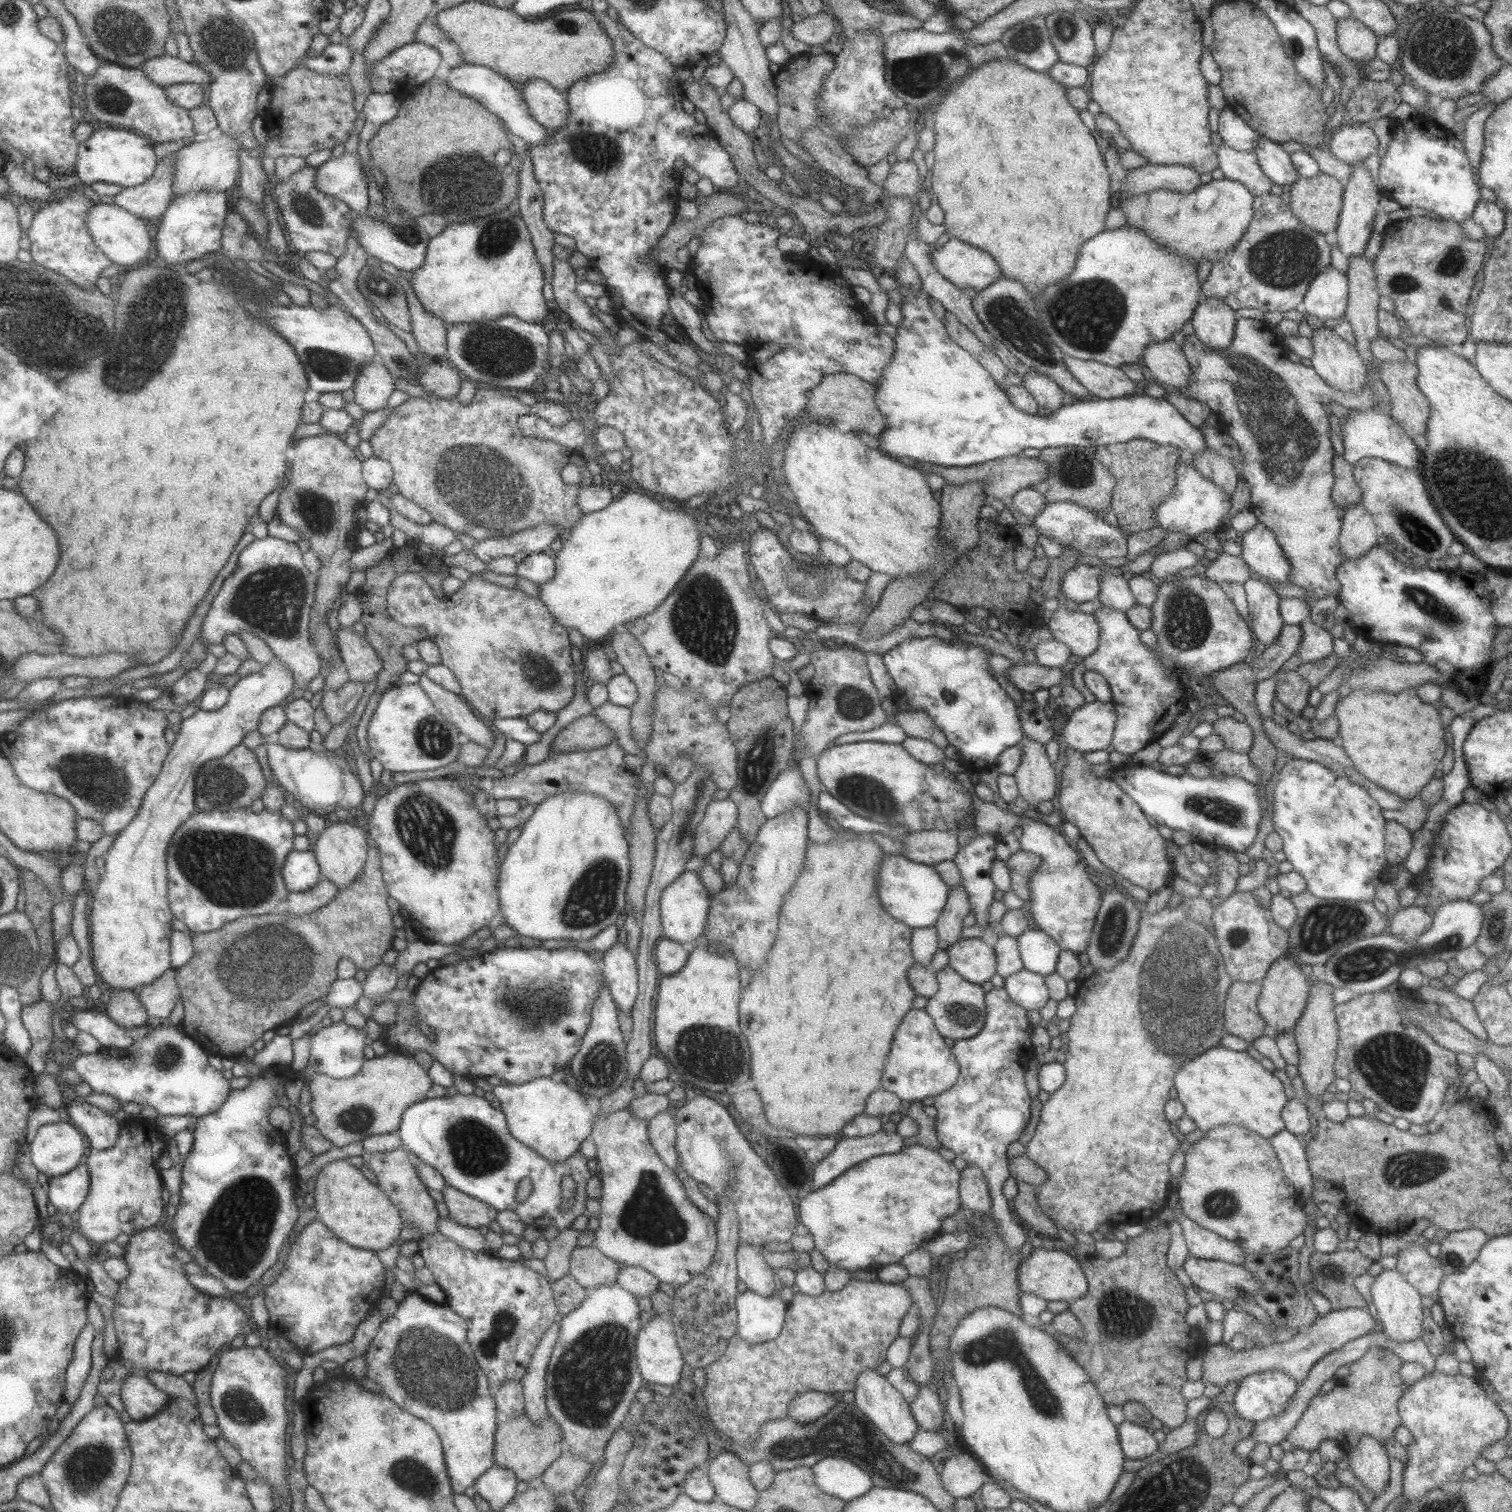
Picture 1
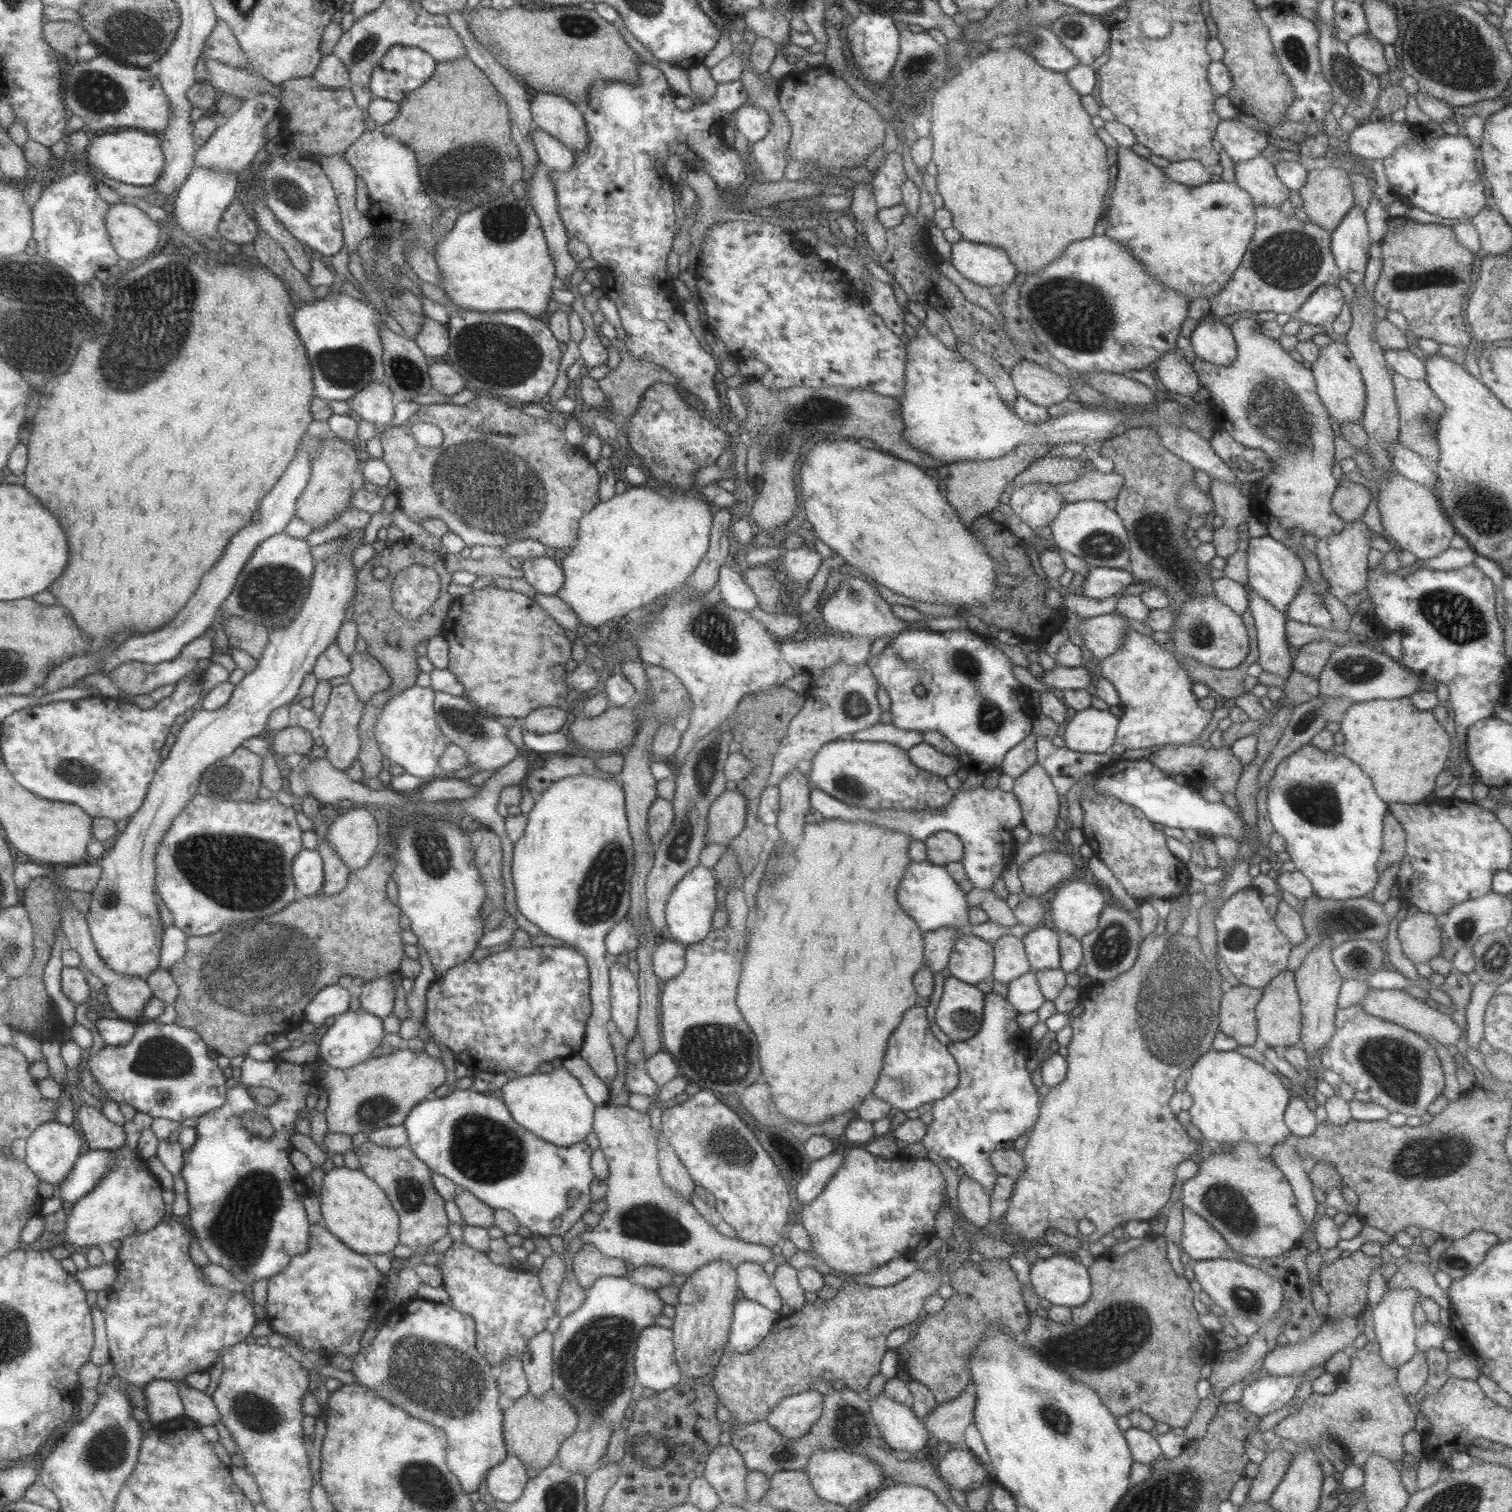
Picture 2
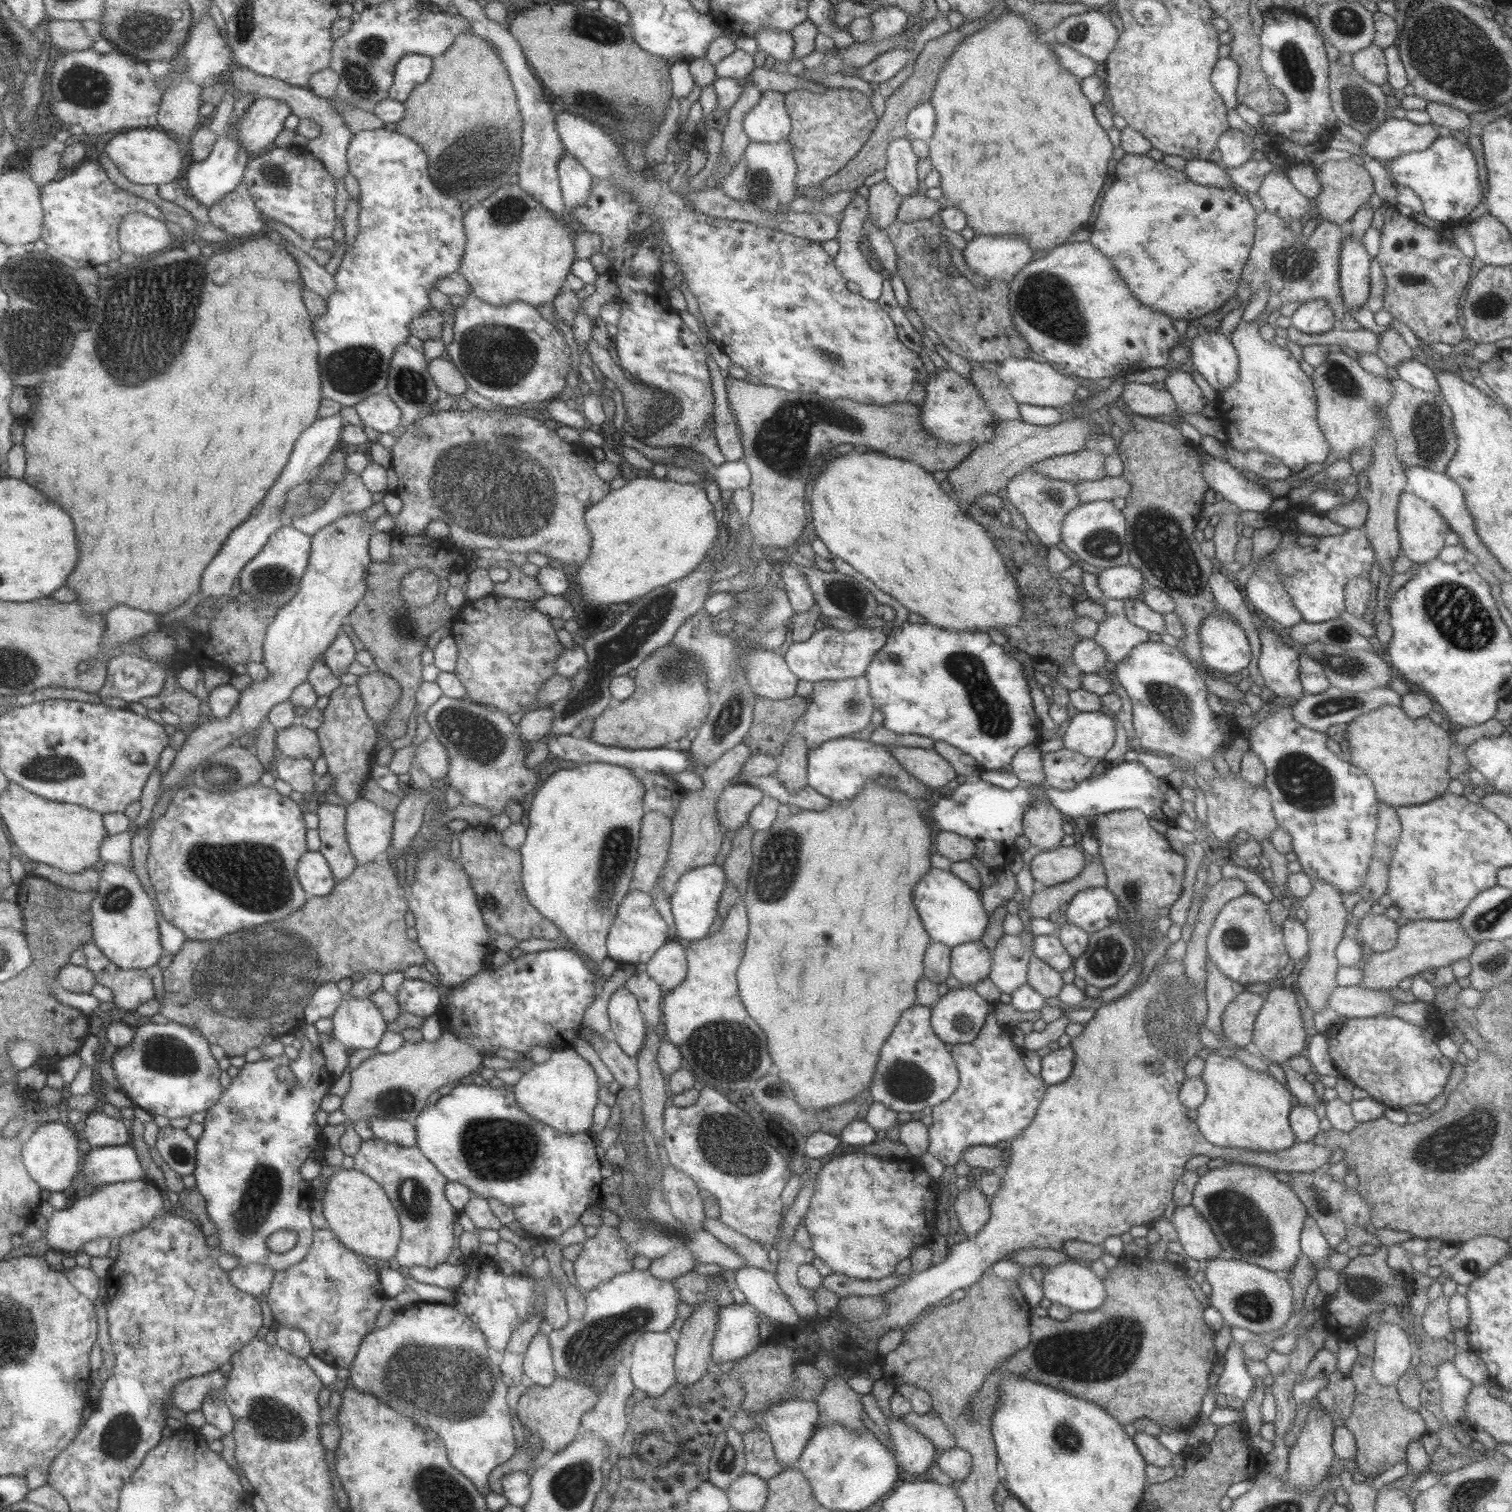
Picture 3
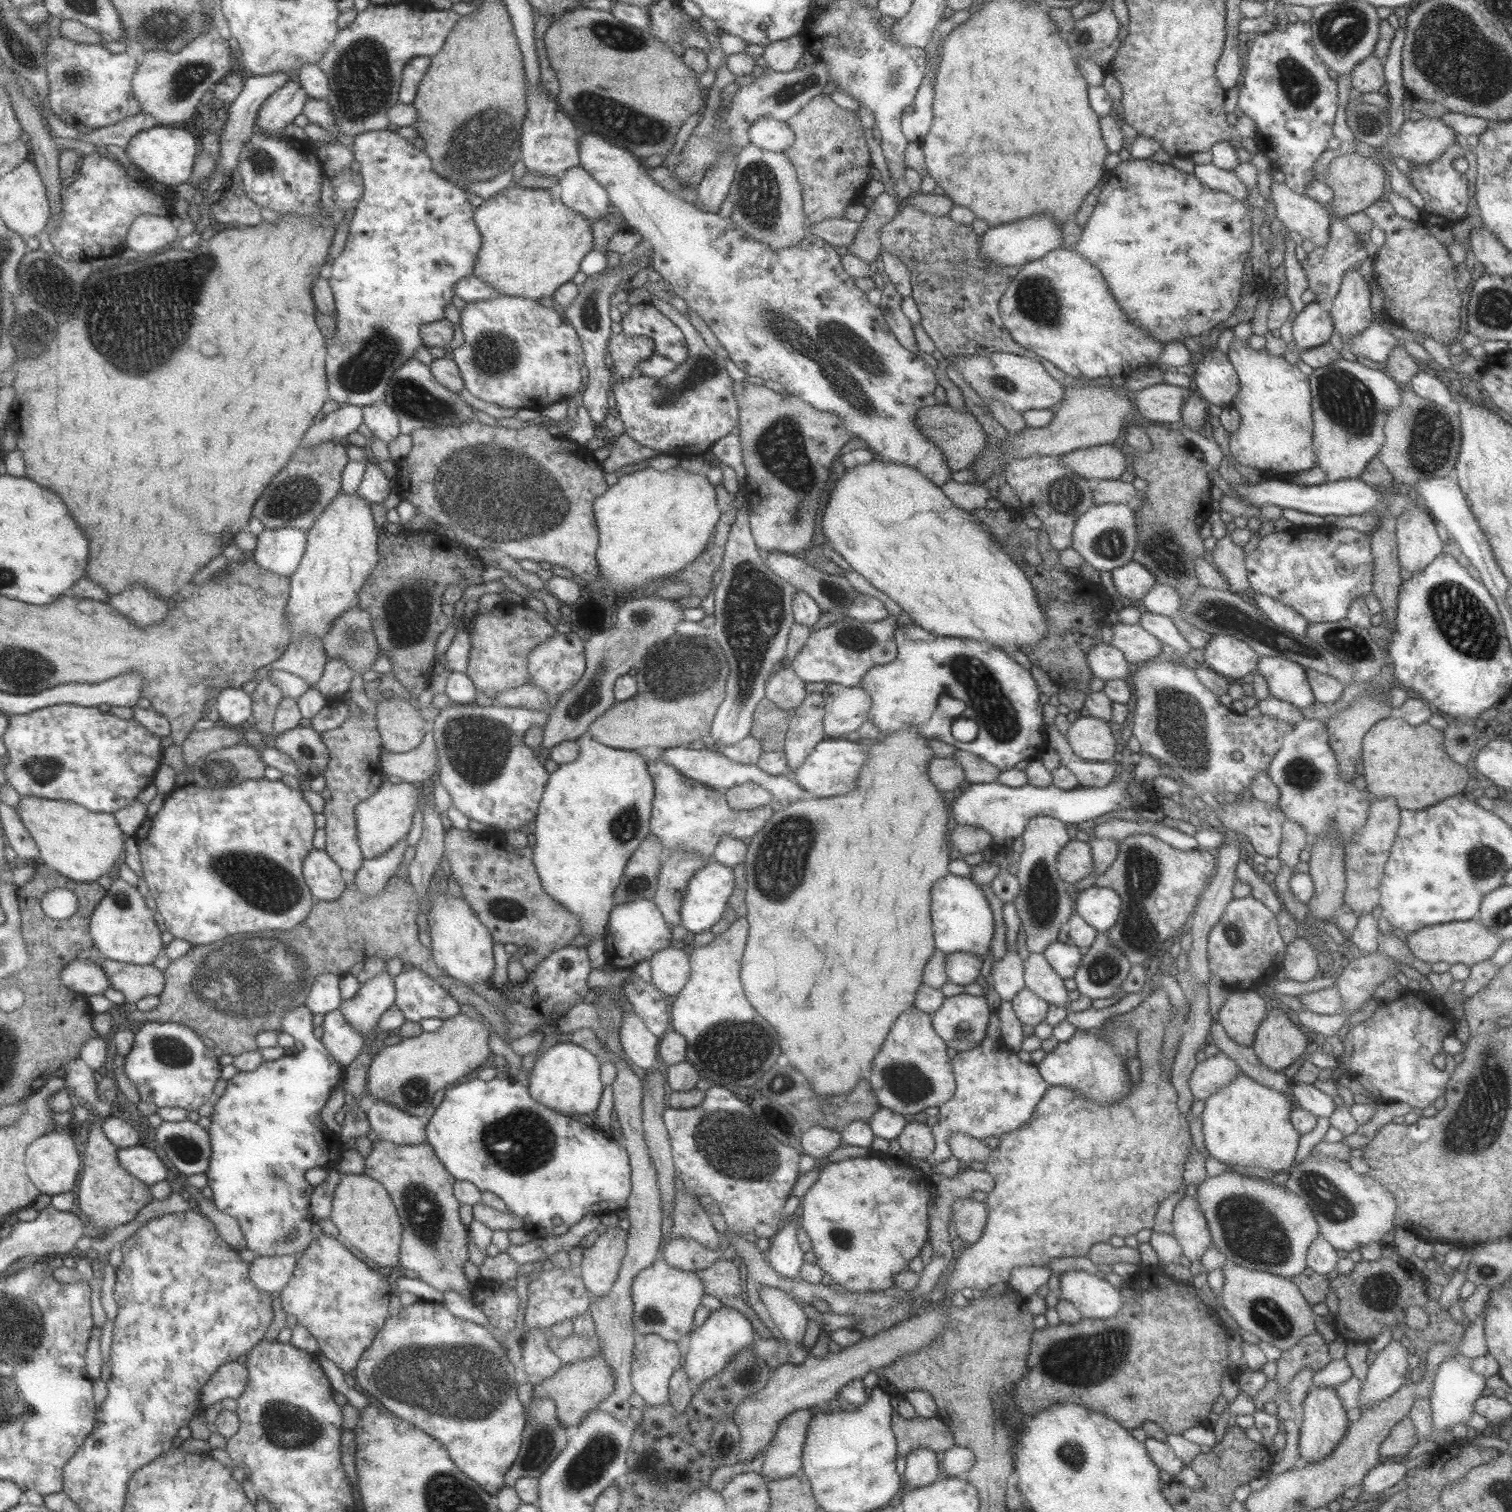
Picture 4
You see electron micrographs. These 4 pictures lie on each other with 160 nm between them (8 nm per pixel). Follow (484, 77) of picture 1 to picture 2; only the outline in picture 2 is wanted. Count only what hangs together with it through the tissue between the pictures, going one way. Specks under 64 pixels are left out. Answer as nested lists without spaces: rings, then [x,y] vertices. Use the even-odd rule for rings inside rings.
[[[537,127],[530,130],[529,134],[541,164],[557,171],[567,171],[574,164],[575,152],[560,143],[560,140]]]

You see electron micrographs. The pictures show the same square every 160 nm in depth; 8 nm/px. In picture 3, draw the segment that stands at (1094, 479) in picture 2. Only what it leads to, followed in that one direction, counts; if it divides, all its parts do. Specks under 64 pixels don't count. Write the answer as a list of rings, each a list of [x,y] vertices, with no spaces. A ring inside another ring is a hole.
[[[1123,475],[1105,476],[1095,481],[1074,482],[1080,502],[1089,503],[1097,500],[1113,501],[1115,498],[1124,499],[1130,494],[1132,485]]]

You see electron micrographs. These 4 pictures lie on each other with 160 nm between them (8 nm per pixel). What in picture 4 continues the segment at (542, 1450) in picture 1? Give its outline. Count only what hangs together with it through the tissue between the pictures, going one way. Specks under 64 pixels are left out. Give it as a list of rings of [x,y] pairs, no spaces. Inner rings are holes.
[[[599,1354],[586,1360],[562,1365],[554,1376],[534,1384],[531,1398],[554,1400],[557,1419],[565,1428],[571,1428],[580,1424],[590,1412],[599,1406],[600,1402],[606,1400],[606,1397],[612,1394],[614,1385],[612,1369],[607,1366],[603,1355]]]

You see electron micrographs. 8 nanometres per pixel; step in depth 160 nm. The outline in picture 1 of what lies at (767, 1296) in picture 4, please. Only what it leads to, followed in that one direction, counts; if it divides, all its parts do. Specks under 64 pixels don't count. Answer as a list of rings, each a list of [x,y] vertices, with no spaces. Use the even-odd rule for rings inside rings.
[[[740,1243],[737,1248],[737,1277],[748,1290],[762,1296],[773,1295],[775,1275],[776,1270],[767,1263],[760,1246]]]

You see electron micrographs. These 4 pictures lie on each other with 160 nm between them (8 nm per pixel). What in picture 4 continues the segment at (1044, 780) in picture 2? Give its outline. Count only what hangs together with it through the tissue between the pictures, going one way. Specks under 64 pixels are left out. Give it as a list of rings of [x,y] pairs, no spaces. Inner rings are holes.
[[[1034,816],[1027,822],[1022,840],[1024,840],[1024,851],[1021,853],[1018,862],[1018,872],[1016,876],[1020,881],[1020,892],[1015,898],[1013,904],[1016,906],[1019,917],[1021,918],[1021,928],[1026,932],[1026,946],[1030,953],[1043,953],[1046,946],[1058,941],[1058,931],[1066,929],[1069,918],[1074,913],[1075,901],[1068,894],[1070,883],[1064,882],[1057,871],[1055,863],[1056,855],[1071,841],[1066,829],[1066,823],[1049,816]]]

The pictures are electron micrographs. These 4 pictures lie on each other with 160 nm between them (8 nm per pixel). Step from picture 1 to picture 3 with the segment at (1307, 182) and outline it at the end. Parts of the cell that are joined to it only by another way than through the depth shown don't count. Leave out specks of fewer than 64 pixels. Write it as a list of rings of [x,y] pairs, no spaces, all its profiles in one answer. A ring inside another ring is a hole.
[[[1353,158],[1339,161],[1328,160],[1322,163],[1315,173],[1321,182],[1321,191],[1313,200],[1314,211],[1319,220],[1347,226],[1360,205],[1367,203],[1370,196],[1375,193],[1370,173],[1366,167],[1358,165]]]

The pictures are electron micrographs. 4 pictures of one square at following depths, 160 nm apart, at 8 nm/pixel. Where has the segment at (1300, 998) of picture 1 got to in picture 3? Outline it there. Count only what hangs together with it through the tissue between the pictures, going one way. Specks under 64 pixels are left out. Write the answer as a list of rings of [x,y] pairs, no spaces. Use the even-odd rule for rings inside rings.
[[[1284,986],[1269,989],[1265,993],[1265,1003],[1255,1018],[1252,1047],[1258,1054],[1266,1056],[1270,1063],[1286,1063],[1290,1058],[1298,1056],[1307,1047],[1308,1037],[1298,996]]]

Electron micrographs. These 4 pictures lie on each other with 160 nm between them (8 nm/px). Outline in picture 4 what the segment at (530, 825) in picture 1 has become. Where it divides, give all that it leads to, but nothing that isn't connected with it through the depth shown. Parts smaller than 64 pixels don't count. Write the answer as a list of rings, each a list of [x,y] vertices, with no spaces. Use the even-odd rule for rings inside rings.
[[[586,731],[576,739],[580,756],[568,764],[561,764],[550,774],[535,818],[533,863],[543,891],[578,917],[581,933],[588,936],[589,959],[594,968],[602,968],[612,956],[607,948],[605,931],[611,910],[615,907],[614,891],[621,881],[629,858],[651,833],[651,808],[654,780],[648,772],[642,754],[634,750],[620,750],[600,744]]]

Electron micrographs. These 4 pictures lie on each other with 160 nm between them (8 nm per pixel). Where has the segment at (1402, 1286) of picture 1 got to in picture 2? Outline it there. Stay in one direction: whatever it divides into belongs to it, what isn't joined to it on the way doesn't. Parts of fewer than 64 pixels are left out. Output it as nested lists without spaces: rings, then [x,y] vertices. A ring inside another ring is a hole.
[[[1388,1288],[1373,1309],[1375,1338],[1379,1342],[1382,1358],[1388,1366],[1398,1368],[1418,1352],[1415,1344],[1418,1327],[1414,1323],[1414,1307],[1420,1300],[1421,1296],[1417,1290]]]

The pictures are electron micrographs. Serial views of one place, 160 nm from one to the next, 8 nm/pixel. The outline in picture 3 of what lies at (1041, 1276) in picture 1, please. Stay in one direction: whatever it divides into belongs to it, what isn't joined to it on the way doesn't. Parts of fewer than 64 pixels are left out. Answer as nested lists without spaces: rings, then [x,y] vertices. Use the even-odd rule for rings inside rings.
[[[1062,1261],[1049,1267],[1041,1285],[1048,1300],[1068,1306],[1074,1312],[1093,1311],[1106,1298],[1101,1278],[1083,1261]]]

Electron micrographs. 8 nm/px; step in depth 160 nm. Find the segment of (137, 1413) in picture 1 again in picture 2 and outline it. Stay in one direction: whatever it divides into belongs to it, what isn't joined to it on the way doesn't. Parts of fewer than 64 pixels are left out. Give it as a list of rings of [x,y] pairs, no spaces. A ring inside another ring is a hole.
[[[157,1380],[145,1386],[149,1420],[154,1424],[179,1419],[187,1414],[181,1397],[181,1384],[174,1380]]]

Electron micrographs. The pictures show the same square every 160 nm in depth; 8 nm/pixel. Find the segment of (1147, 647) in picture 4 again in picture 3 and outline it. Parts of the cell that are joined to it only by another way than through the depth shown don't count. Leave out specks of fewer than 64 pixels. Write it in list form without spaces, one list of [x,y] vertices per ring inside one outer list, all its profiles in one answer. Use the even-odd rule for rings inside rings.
[[[1106,600],[1104,605],[1106,618],[1098,623],[1098,633],[1093,640],[1107,652],[1107,660],[1113,665],[1125,659],[1137,644],[1148,641],[1149,633],[1128,620],[1122,600]]]

